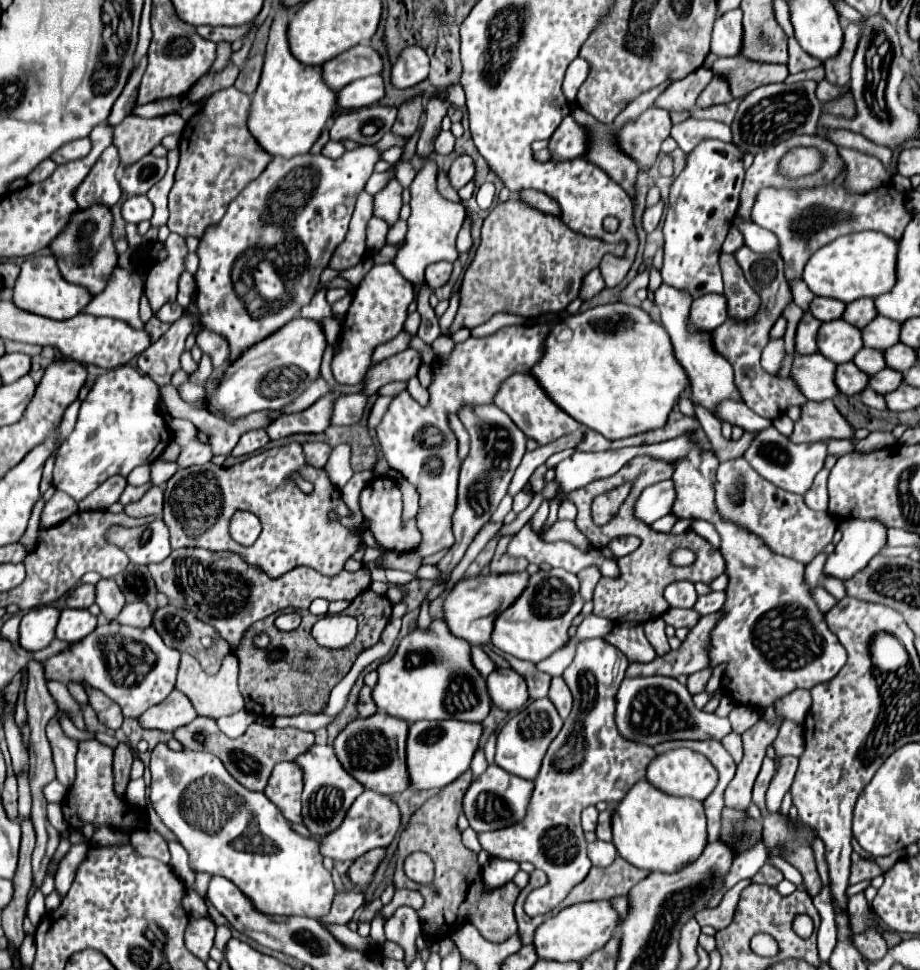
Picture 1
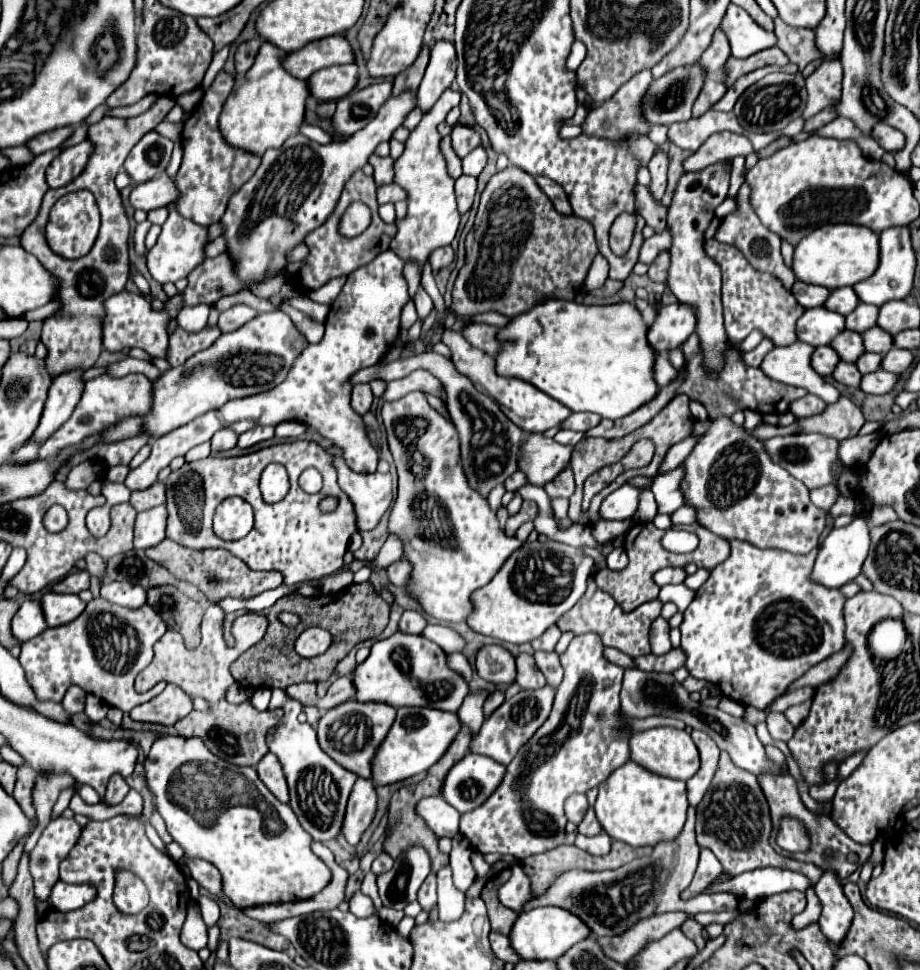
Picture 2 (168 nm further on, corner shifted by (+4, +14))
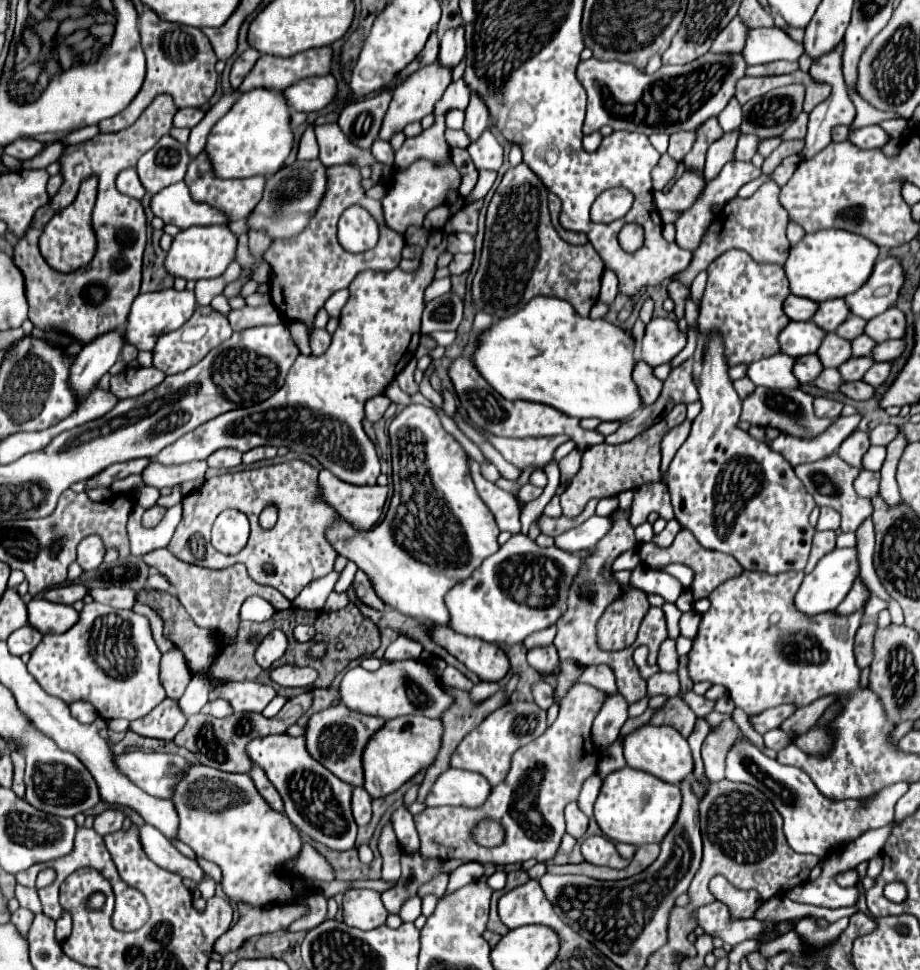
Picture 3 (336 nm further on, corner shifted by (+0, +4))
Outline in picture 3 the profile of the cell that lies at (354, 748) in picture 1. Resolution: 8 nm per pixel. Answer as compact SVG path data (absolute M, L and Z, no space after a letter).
M334 705L312 715L306 727L306 747L310 755L324 767L328 767L328 771L332 771L336 777L354 787L360 787L364 785L364 767L362 767L364 749L368 741L382 729L384 723L386 723L384 719L350 711L344 705Z

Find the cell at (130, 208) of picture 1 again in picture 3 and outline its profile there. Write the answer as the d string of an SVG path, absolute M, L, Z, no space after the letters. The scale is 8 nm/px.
M184 181L168 185L160 193L156 193L150 201L150 209L164 223L172 223L180 229L186 229L192 225L226 223L226 217L220 211L212 209L206 203L192 201Z

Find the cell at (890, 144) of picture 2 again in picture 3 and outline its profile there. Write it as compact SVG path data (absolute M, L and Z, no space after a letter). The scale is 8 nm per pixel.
M870 125L854 131L850 141L862 149L882 149L890 141L890 135L880 125Z

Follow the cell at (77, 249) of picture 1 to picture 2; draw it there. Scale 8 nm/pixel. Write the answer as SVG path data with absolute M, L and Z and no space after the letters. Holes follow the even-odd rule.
M158 97L148 111L144 111L136 117L128 117L128 119L104 117L96 125L88 127L86 139L94 145L94 153L90 155L84 171L76 179L66 183L64 187L50 189L46 193L46 197L42 199L42 209L40 209L38 217L30 223L26 233L22 233L22 237L20 237L20 245L28 253L32 253L44 265L44 269L48 273L54 273L54 277L58 277L58 283L60 283L58 299L56 299L56 301L60 301L60 309L54 315L46 317L44 325L42 325L42 343L48 347L46 365L48 365L48 371L52 377L56 377L64 371L70 371L78 365L84 369L90 369L102 351L102 301L106 301L106 297L112 297L114 293L120 293L130 279L130 257L128 257L130 221L128 221L126 209L122 205L122 195L120 195L118 187L114 185L114 177L122 169L132 147L148 131L152 131L160 121L164 121L164 117L174 107L174 103L176 101L170 97ZM78 189L88 189L94 193L100 215L102 215L102 225L100 225L100 235L98 235L92 251L80 259L70 261L70 259L64 259L64 257L58 257L56 253L52 253L52 249L48 247L46 237L44 237L44 227L46 227L52 205L62 195L78 191Z

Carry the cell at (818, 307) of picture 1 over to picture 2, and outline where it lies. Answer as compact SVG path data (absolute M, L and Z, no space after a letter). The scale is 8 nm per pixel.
M796 281L792 285L792 295L796 297L796 301L804 307L804 309L812 309L812 307L820 307L824 305L824 301L828 299L830 291L822 289L820 285L806 285L802 281Z

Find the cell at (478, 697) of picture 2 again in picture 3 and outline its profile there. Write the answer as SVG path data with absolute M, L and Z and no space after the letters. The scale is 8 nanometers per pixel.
M478 683L474 685L474 689L470 691L470 699L472 703L482 703L484 699L490 699L496 691L500 689L500 683Z

